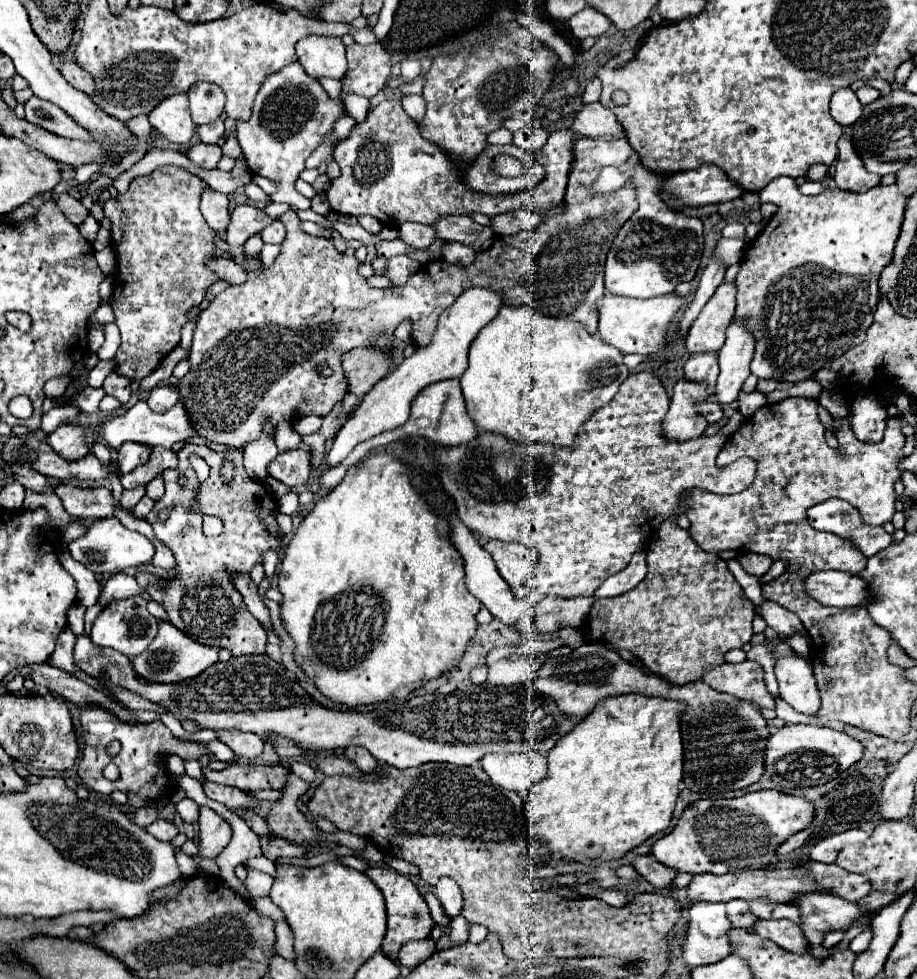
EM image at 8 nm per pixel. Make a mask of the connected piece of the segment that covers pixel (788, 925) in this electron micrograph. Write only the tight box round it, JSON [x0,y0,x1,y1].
[753,918,809,952]

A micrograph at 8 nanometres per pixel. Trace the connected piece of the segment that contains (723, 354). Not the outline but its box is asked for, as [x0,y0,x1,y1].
[715,320,753,406]

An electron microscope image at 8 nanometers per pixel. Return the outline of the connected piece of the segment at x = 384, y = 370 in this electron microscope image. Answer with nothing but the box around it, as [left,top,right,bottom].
[341,348,401,396]

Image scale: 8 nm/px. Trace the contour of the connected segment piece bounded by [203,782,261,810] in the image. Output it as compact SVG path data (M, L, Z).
M207 782L203 784L205 794L211 800L217 800L221 804L225 804L231 810L253 810L259 806L261 800L257 800L253 794L247 794L243 790L231 788L231 786L223 786L223 784L215 784L215 782Z

